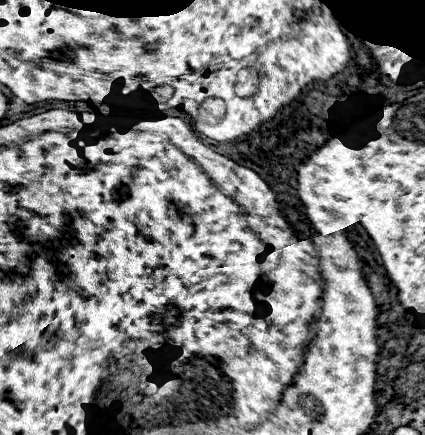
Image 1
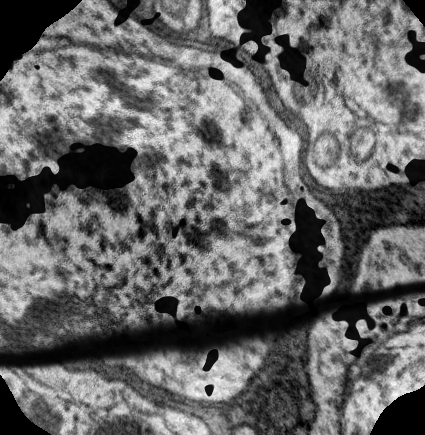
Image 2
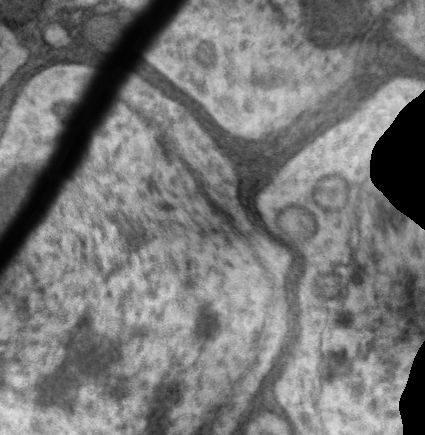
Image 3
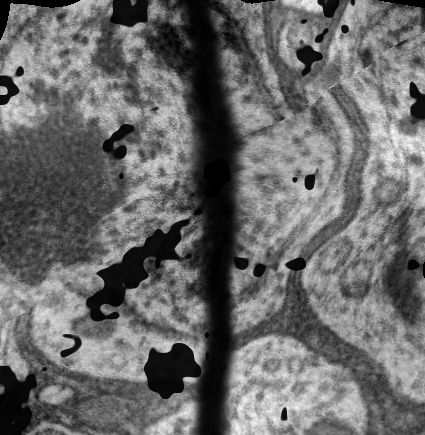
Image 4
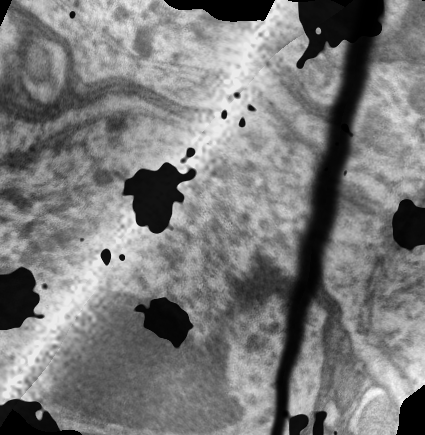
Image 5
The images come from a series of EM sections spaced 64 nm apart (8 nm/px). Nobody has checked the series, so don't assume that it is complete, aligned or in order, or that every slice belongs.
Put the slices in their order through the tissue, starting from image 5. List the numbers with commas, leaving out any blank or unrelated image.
5, 4, 3, 2, 1

